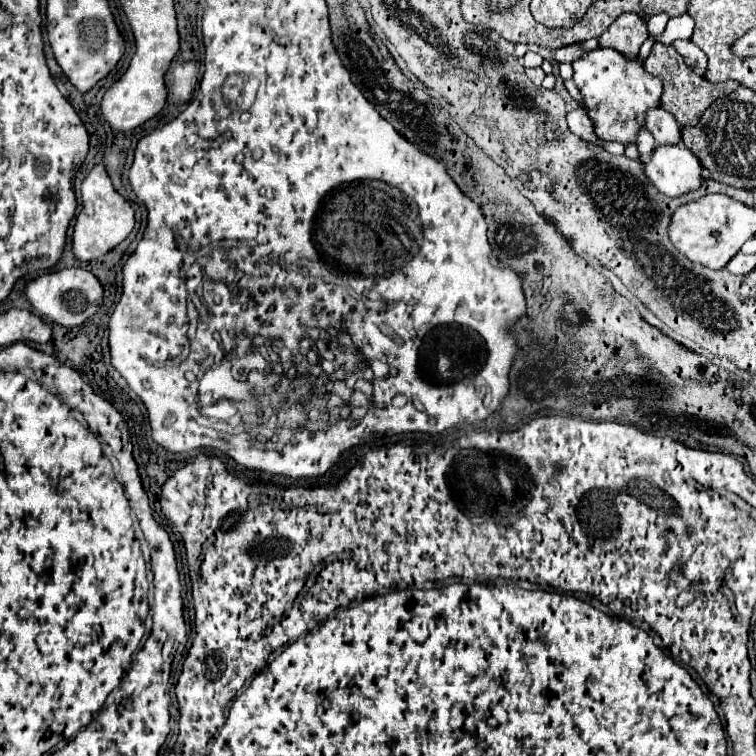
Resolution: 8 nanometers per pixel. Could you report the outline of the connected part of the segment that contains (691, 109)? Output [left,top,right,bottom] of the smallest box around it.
[643,43,739,127]

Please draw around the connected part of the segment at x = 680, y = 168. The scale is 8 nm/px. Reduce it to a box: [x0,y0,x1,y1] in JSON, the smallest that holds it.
[645,145,703,197]

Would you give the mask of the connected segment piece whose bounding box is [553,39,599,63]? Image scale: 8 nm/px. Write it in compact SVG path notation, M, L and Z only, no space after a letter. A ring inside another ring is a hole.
M589 39L589 41L579 41L579 43L573 43L573 45L567 45L567 47L561 47L557 51L553 51L553 59L557 63L573 63L577 57L581 57L585 51L591 51L591 49L597 49L597 39Z

